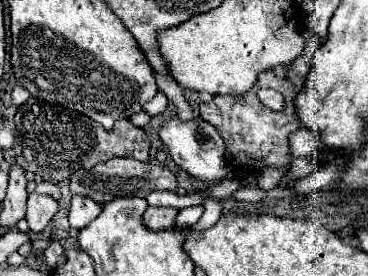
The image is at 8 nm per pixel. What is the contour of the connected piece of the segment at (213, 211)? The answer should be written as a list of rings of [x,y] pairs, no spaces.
[[[205,199],[203,201],[204,212],[201,216],[201,219],[195,223],[195,227],[191,227],[191,229],[209,229],[209,227],[213,227],[217,221],[219,221],[219,217],[221,217],[221,213],[223,213],[223,203],[221,201],[217,201],[217,199]]]

